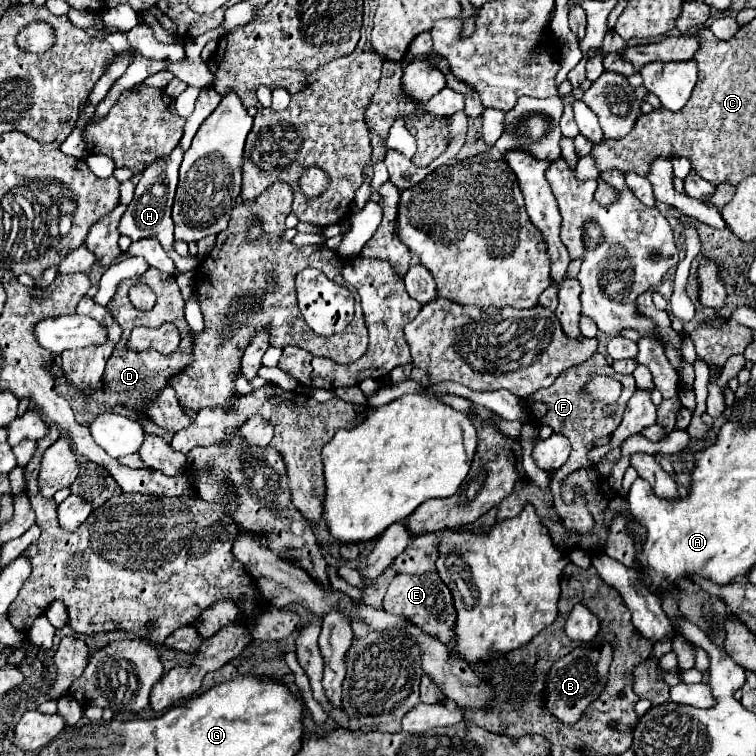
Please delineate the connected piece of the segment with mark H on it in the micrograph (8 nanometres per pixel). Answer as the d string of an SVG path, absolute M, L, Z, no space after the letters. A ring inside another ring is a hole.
M177 145L167 159L157 159L155 163L151 163L141 173L135 197L129 203L129 209L127 209L127 213L123 215L123 219L119 223L119 233L127 235L131 241L139 241L139 239L145 239L145 237L157 237L161 241L161 245L165 247L165 251L169 253L169 257L175 261L177 275L193 271L197 267L197 259L195 257L181 257L171 247L173 241L175 241L173 239L171 207L173 207L173 197L175 197L175 187L177 187L177 175L179 175L181 161L183 161L183 149Z

